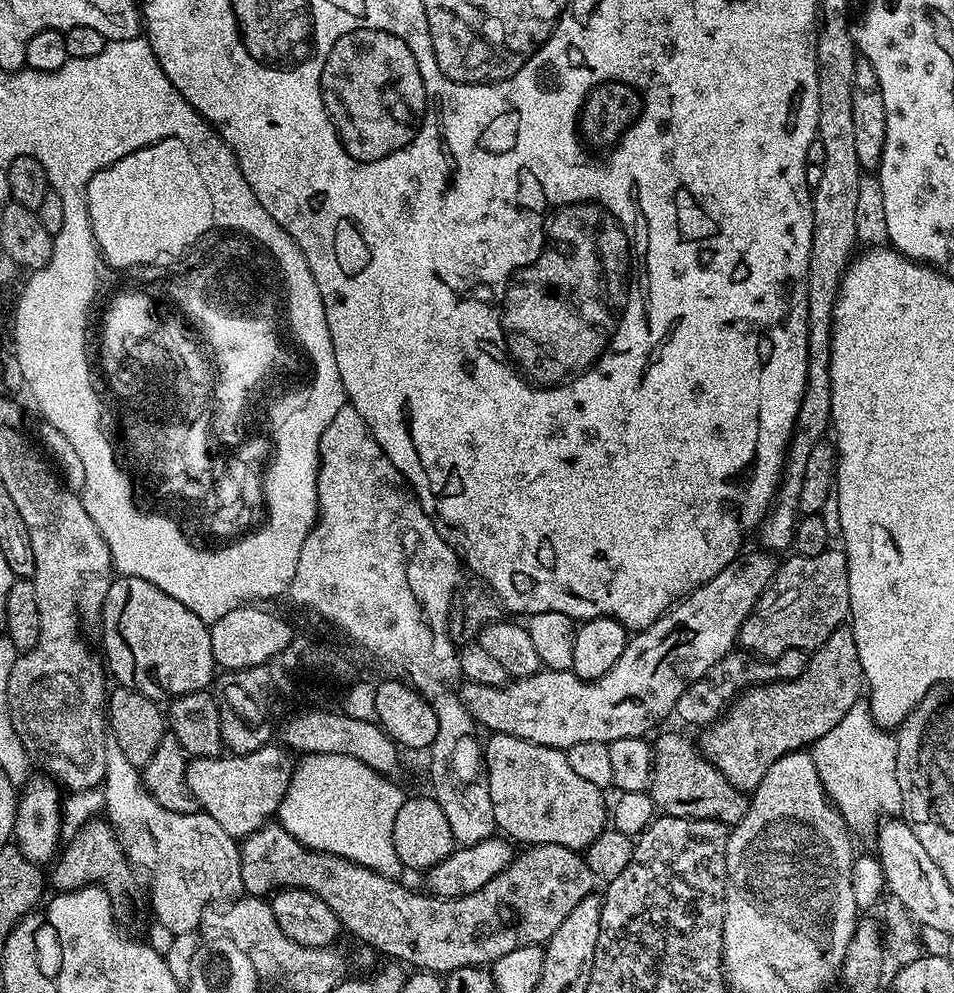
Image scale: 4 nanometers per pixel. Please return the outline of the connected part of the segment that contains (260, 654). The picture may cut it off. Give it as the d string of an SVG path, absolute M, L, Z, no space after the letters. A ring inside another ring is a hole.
M240 605L211 623L211 649L217 667L230 672L261 667L270 658L277 659L296 636L291 626L280 616L262 610L260 606Z

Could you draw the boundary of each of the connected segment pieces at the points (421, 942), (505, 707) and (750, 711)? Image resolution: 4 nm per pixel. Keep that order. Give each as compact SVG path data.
M278 822L263 824L256 832L243 837L239 845L240 873L244 883L243 891L249 897L267 897L282 888L301 888L310 890L340 919L343 931L353 932L360 940L365 940L369 949L377 953L385 952L388 958L405 965L413 964L413 969L421 972L447 974L459 968L475 968L490 966L502 954L510 954L510 950L518 950L518 946L527 944L543 945L562 926L566 914L582 902L582 898L593 895L594 886L598 881L590 866L584 861L583 855L575 848L558 846L557 844L534 844L523 849L524 853L517 855L486 886L474 890L465 896L451 898L433 898L431 895L408 893L396 878L382 876L335 856L329 852L314 852L303 844Z
M755 550L756 552L745 551L743 554L736 557L734 562L730 562L725 568L718 573L710 582L706 582L700 588L688 593L683 600L679 601L675 606L668 609L663 616L660 616L650 627L639 629L629 639L628 645L622 650L622 658L618 658L618 662L614 662L614 666L610 666L610 670L601 680L583 680L573 674L572 671L549 671L541 670L535 672L532 676L527 676L521 680L513 679L511 682L495 688L494 686L482 686L471 682L465 683L459 689L460 700L466 706L466 710L471 714L473 721L477 725L480 724L484 728L489 728L489 733L505 732L507 736L514 738L522 738L529 740L532 744L541 744L542 746L550 746L551 748L559 748L567 750L578 746L578 742L602 742L603 744L610 743L611 740L618 738L634 738L635 736L647 737L648 731L655 726L659 720L664 720L669 715L673 715L678 698L687 690L698 678L702 678L702 674L706 674L710 670L710 666L714 666L729 652L733 651L734 645L737 643L740 635L740 627L747 616L753 615L756 603L760 600L762 593L766 591L768 585L772 583L772 579L776 577L778 560L775 555L769 554L764 550Z
M842 626L822 642L822 646L809 655L806 670L796 680L776 680L773 684L757 683L749 686L729 703L727 712L713 724L707 725L698 739L698 747L709 762L728 779L730 786L740 792L751 794L758 782L766 778L766 770L778 762L787 752L801 751L805 746L816 743L818 738L830 734L846 714L850 706L861 703L865 691L864 671L858 658L858 646L854 642L851 627Z

